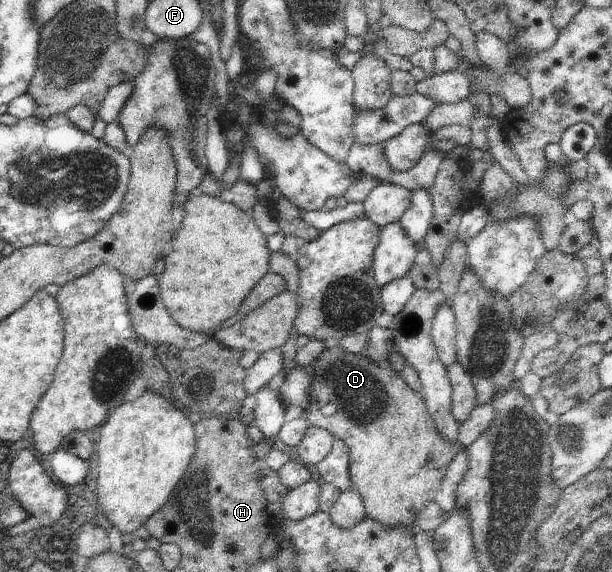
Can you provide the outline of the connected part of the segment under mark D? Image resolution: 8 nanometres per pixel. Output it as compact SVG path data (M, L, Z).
M330 343L319 358L314 360L311 365L313 368L310 370L313 371L315 376L313 385L311 386L311 407L306 410L307 420L312 426L318 426L319 428L328 430L334 435L336 440L342 440L348 446L350 488L352 490L358 490L358 493L361 495L365 507L365 517L377 521L388 530L398 528L399 526L403 526L408 530L414 530L418 514L424 509L427 503L432 501L433 496L442 485L442 480L444 479L450 462L456 457L456 454L465 447L458 441L446 441L439 434L434 419L432 419L432 416L427 412L424 397L422 397L420 393L410 389L402 376L392 371L388 364L371 364L366 358L360 358L359 355L345 352L342 348L336 346L335 343Z

